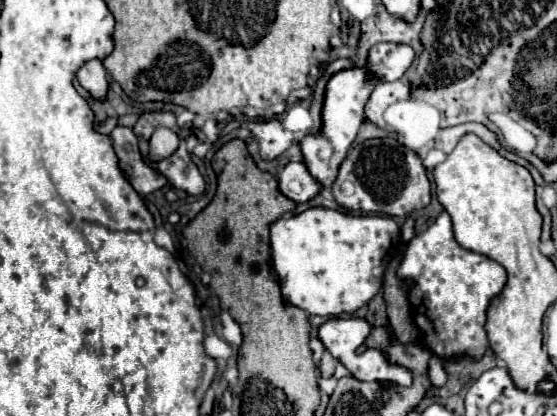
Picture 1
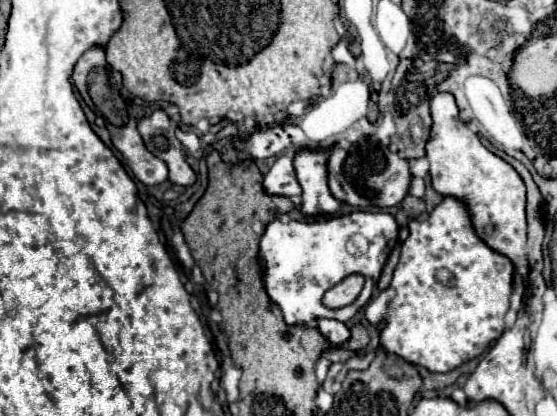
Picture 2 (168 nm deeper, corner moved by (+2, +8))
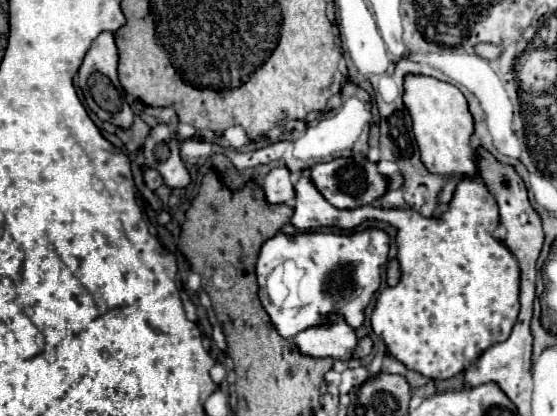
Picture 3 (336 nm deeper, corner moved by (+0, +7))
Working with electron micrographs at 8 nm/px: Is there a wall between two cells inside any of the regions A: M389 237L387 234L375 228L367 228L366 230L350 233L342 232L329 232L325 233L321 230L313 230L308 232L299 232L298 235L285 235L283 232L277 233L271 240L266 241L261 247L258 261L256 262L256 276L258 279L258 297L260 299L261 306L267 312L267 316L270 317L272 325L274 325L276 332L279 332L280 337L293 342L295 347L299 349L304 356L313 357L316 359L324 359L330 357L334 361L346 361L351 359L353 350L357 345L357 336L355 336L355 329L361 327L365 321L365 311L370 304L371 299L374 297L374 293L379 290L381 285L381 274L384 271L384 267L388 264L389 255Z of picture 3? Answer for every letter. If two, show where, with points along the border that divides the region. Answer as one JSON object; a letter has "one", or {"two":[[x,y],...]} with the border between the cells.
{"A":{"two":[[354,330],[335,313],[327,323],[307,328],[297,333],[290,340]]}}

